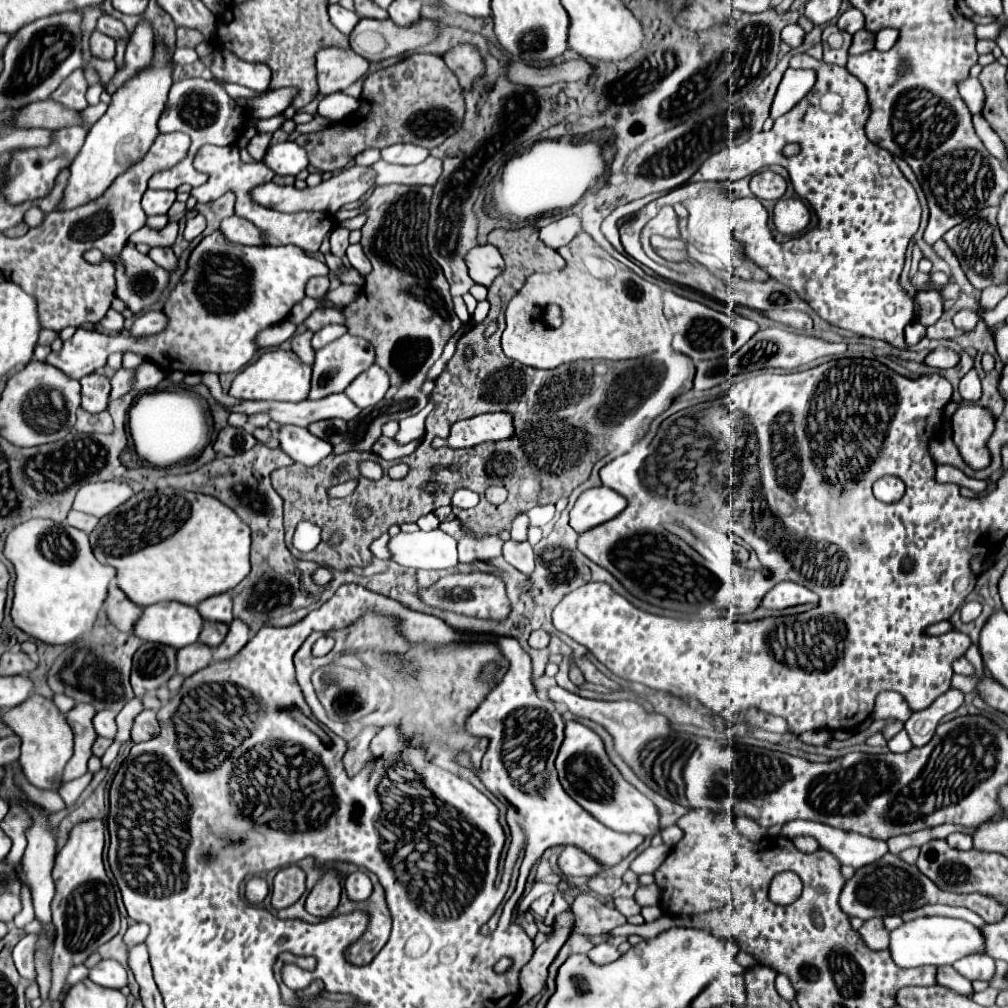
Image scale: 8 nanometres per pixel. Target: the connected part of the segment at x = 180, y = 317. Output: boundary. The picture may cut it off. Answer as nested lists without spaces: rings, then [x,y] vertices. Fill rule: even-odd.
[[[214,231],[192,251],[188,271],[180,285],[170,293],[164,305],[170,323],[162,333],[138,341],[124,335],[76,329],[76,333],[64,341],[60,351],[52,351],[46,357],[46,363],[58,367],[70,379],[80,380],[106,365],[112,353],[136,351],[164,371],[232,373],[242,369],[256,353],[254,337],[258,331],[284,321],[290,309],[304,299],[308,279],[328,273],[330,269],[326,263],[308,257],[296,245],[246,247],[230,243],[220,231]]]

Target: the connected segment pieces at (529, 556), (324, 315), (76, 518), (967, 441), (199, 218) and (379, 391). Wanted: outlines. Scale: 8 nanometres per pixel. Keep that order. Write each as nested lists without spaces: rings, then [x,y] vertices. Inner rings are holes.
[[[506,541],[504,543],[504,559],[514,565],[518,571],[522,573],[532,573],[534,567],[534,553],[532,553],[532,545],[528,541],[518,543],[518,541]]]
[[[316,309],[316,311],[304,321],[304,325],[306,325],[310,331],[318,331],[318,329],[322,329],[324,325],[330,325],[330,323],[344,325],[344,323],[346,323],[346,317],[342,315],[342,311],[336,311],[336,309]]]
[[[68,511],[66,523],[68,523],[68,525],[72,525],[72,527],[76,527],[76,529],[82,529],[82,531],[90,533],[90,531],[96,527],[98,519],[96,519],[96,517],[92,517],[92,515],[80,513],[80,511]]]
[[[978,403],[960,407],[952,417],[952,429],[954,441],[964,459],[974,459],[972,455],[988,455],[984,443],[994,431],[994,417],[988,409]]]
[[[198,214],[192,219],[188,219],[186,221],[186,227],[183,233],[184,238],[189,242],[192,241],[204,231],[206,225],[207,221],[201,214]]]
[[[378,365],[368,367],[366,371],[362,371],[346,389],[346,395],[358,405],[358,407],[375,407],[380,403],[386,391],[390,387],[388,381],[388,373],[384,369],[380,369]]]

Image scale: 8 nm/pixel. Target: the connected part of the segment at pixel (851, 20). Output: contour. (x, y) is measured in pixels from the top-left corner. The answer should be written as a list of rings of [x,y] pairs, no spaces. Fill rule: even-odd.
[[[856,7],[844,11],[844,13],[840,15],[840,19],[838,19],[838,27],[840,27],[842,31],[850,33],[850,35],[854,35],[854,33],[860,31],[860,29],[864,29],[864,15],[862,15],[862,11],[858,11]]]

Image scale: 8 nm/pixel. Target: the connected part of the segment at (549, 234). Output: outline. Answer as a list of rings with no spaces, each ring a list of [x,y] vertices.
[[[566,215],[546,227],[540,229],[540,239],[552,247],[558,249],[562,245],[568,245],[572,241],[572,237],[576,237],[580,233],[580,217],[578,215]]]

